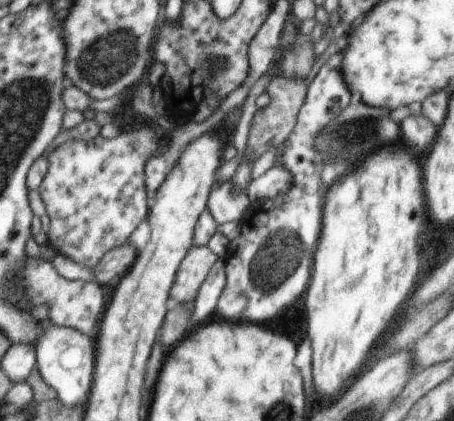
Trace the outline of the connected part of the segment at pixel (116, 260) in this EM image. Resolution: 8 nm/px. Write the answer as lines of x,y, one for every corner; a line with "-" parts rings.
124,245
117,249
112,249
93,268
96,283
101,286
109,284
116,287
122,277
134,266
138,251
132,246

